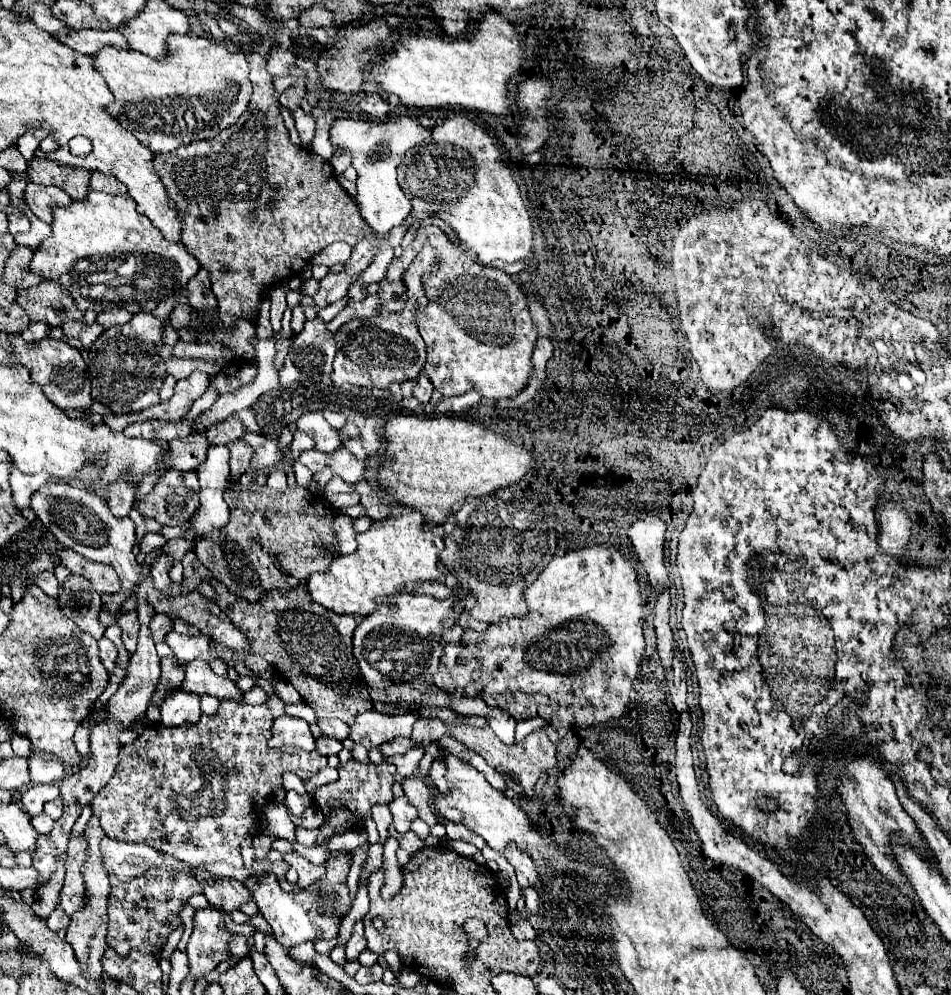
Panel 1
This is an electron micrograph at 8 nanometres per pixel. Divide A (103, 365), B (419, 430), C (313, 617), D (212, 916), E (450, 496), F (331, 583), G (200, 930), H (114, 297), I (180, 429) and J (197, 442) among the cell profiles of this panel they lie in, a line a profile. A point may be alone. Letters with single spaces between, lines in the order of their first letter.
A
B E
C
D G
F
H
I
J

